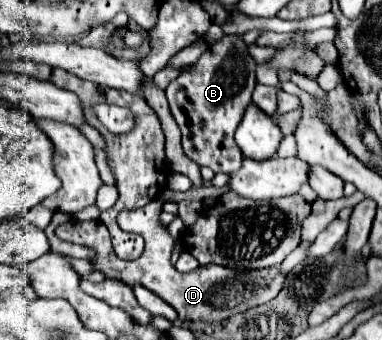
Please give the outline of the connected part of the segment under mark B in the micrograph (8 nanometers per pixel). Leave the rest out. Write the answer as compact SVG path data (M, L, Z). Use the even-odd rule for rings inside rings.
M224 35L220 41L212 43L202 53L202 57L192 65L192 69L182 71L182 75L166 87L170 111L172 111L176 123L182 131L184 153L192 161L196 161L198 165L210 167L214 173L238 171L244 157L242 157L242 151L238 149L238 145L234 141L234 131L236 131L238 123L242 121L246 107L250 105L254 85L256 85L256 61L252 59L248 45L244 43L244 39L240 35Z

